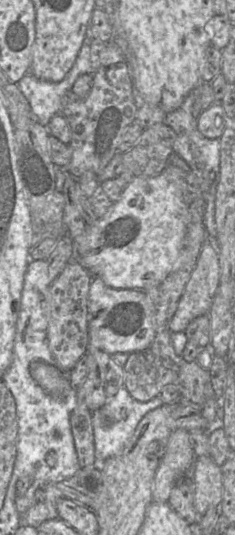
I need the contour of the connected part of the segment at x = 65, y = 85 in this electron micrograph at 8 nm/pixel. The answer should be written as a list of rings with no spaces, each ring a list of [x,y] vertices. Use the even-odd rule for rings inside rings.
[[[83,43],[71,70],[61,81],[49,82],[27,73],[16,84],[28,100],[38,121],[48,126],[51,118],[60,112],[63,97],[71,90],[77,78],[82,74],[93,75],[95,71],[91,67],[90,46]]]

